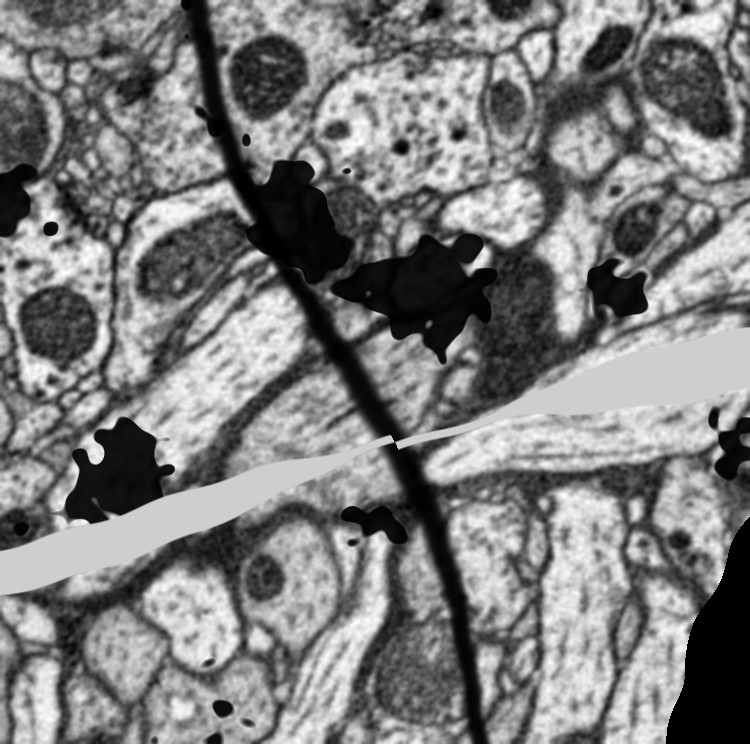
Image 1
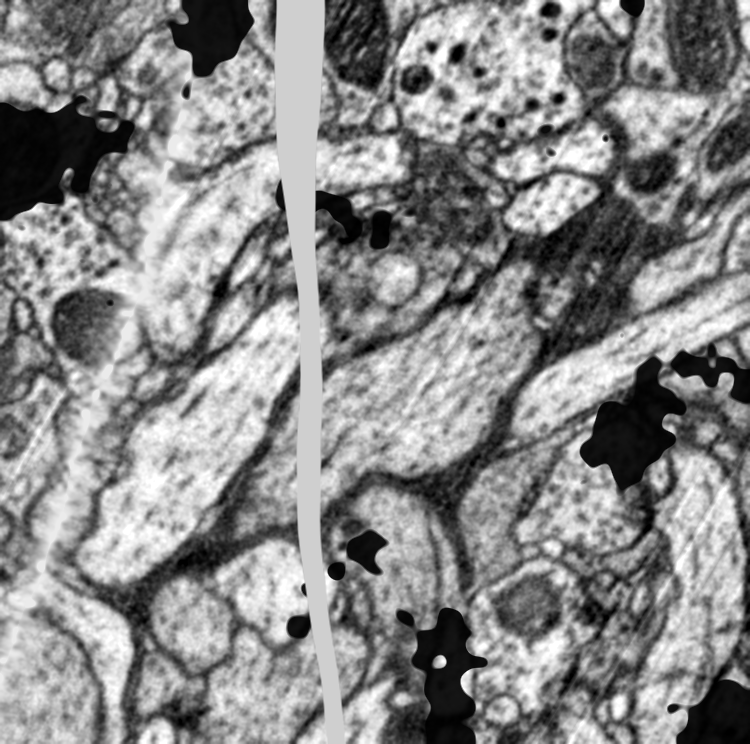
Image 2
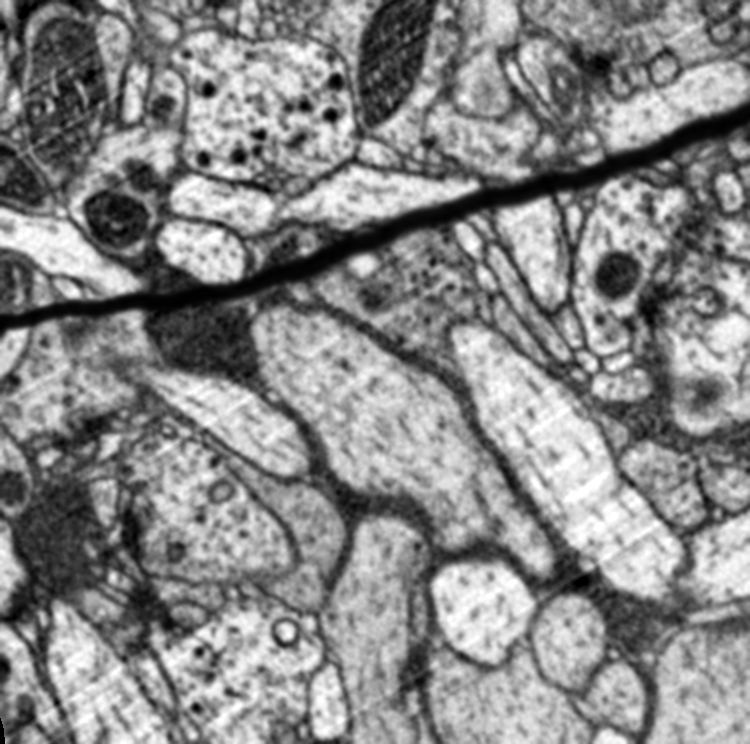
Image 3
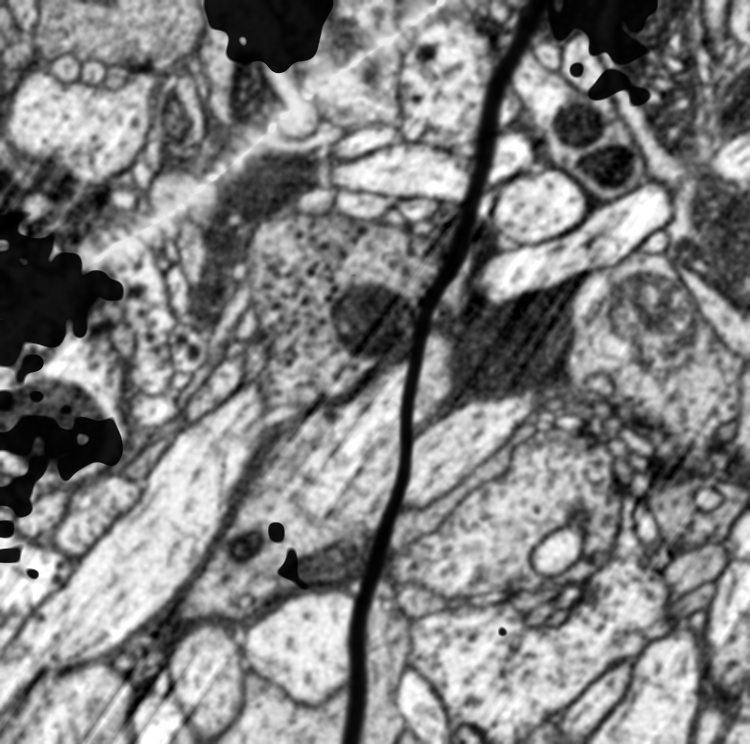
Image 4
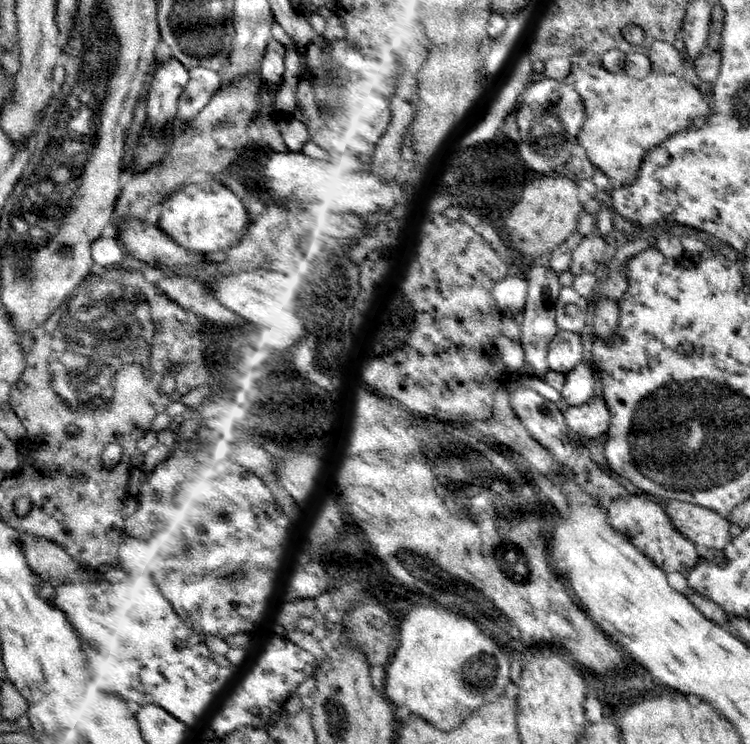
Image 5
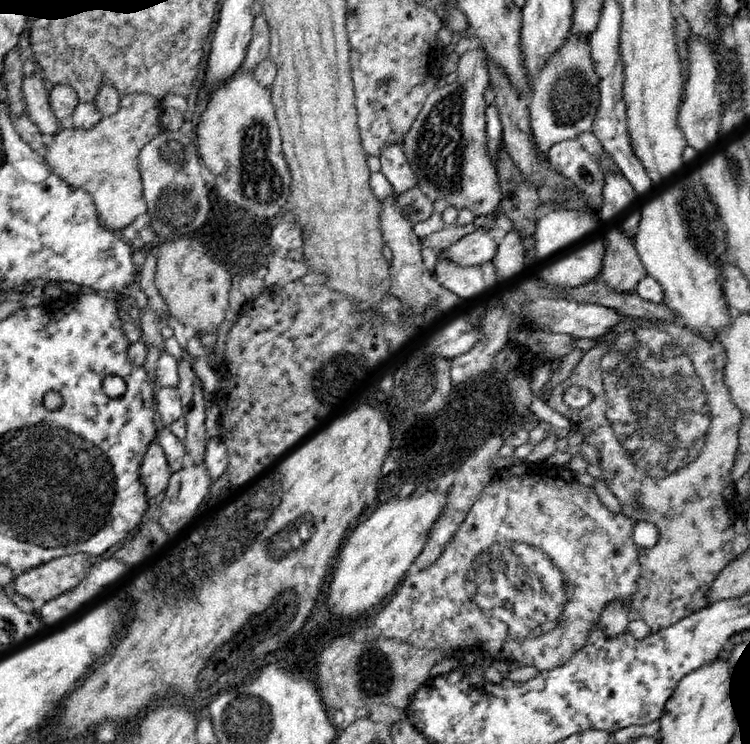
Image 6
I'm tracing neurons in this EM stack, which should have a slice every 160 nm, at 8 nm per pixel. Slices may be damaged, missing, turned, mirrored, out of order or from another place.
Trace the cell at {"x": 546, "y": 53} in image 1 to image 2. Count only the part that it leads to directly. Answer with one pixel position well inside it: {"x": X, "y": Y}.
{"x": 614, "y": 9}

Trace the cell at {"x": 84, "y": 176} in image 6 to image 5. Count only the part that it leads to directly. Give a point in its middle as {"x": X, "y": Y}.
{"x": 624, "y": 115}

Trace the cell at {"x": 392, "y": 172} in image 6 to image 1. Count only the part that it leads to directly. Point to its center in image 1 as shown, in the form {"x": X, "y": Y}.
{"x": 414, "y": 123}

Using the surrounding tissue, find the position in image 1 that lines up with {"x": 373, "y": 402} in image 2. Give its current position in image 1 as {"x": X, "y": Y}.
{"x": 305, "y": 437}

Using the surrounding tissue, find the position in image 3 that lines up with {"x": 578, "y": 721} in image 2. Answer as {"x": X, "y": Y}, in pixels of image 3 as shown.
{"x": 211, "y": 738}

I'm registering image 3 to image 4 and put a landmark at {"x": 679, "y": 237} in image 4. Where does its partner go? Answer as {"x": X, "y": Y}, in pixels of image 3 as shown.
{"x": 55, "y": 291}

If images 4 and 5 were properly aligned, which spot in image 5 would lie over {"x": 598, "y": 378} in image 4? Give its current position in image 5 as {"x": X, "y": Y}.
{"x": 165, "y": 385}

